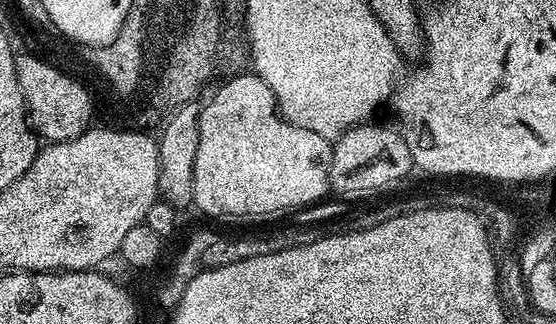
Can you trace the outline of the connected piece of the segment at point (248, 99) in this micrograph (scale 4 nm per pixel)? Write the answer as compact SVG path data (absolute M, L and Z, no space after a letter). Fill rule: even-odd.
M238 80L235 84L230 84L230 88L220 90L218 100L214 100L214 104L210 104L210 108L206 108L203 115L200 146L196 146L193 207L199 208L206 216L274 216L277 212L289 212L290 214L295 210L315 205L327 195L330 186L331 151L331 141L326 140L320 134L312 134L312 130L304 130L282 119L272 90L264 82L258 84L258 80Z

